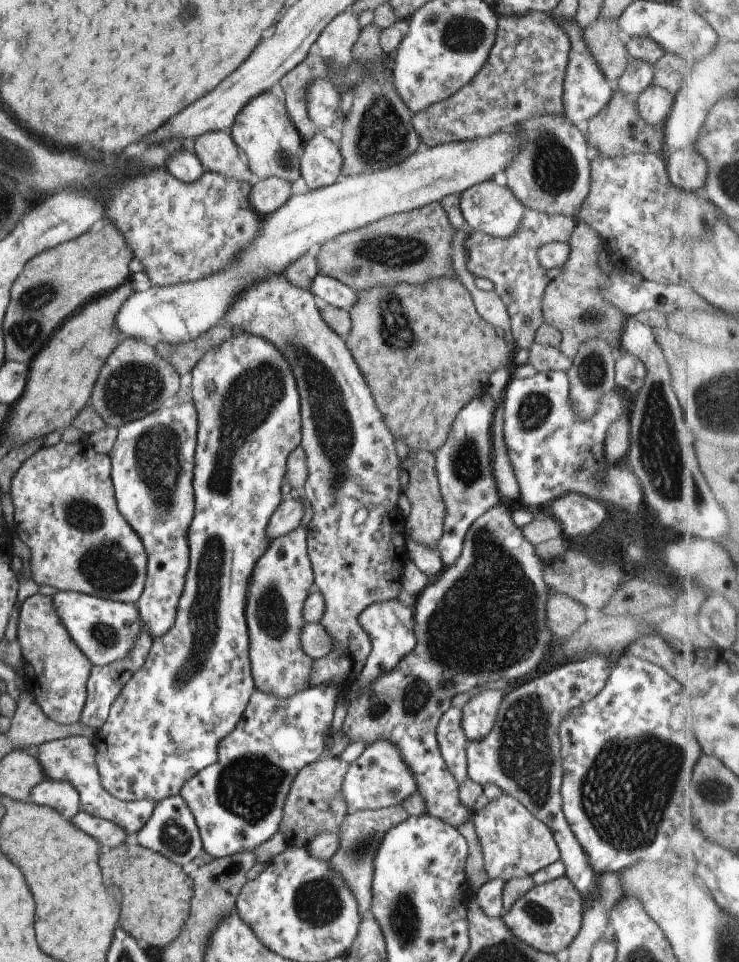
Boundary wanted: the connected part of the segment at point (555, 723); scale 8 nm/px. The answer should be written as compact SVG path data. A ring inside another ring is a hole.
M591 651L591 655L584 660L573 660L565 662L564 665L557 666L533 678L530 682L525 682L513 688L503 695L495 720L491 728L480 739L466 739L466 775L471 782L479 786L485 784L495 784L508 797L515 799L523 808L529 811L537 820L540 820L552 832L555 844L558 848L558 859L565 865L565 877L582 896L583 903L594 899L597 896L598 877L593 869L587 864L583 851L579 843L575 840L567 821L562 813L562 800L560 797L560 784L562 783L562 768L560 761L560 742L558 728L560 722L566 714L578 706L589 702L605 686L610 668L603 654Z

